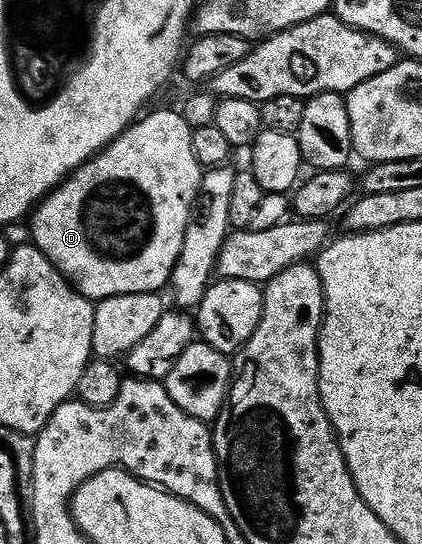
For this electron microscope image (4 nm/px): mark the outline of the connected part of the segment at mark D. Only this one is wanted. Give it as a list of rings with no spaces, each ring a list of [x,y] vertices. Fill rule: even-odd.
[[[155,110],[151,115],[140,117],[122,136],[112,142],[106,150],[91,158],[80,170],[75,170],[67,181],[63,182],[52,194],[35,208],[30,215],[31,238],[30,241],[42,252],[46,258],[65,275],[68,282],[79,291],[80,294],[92,300],[102,300],[121,296],[122,294],[154,294],[162,291],[171,281],[171,273],[181,256],[181,244],[185,240],[185,228],[189,224],[191,210],[195,206],[195,197],[199,186],[203,182],[204,167],[199,165],[197,156],[193,156],[193,136],[191,125],[183,119],[182,113],[175,110]]]

